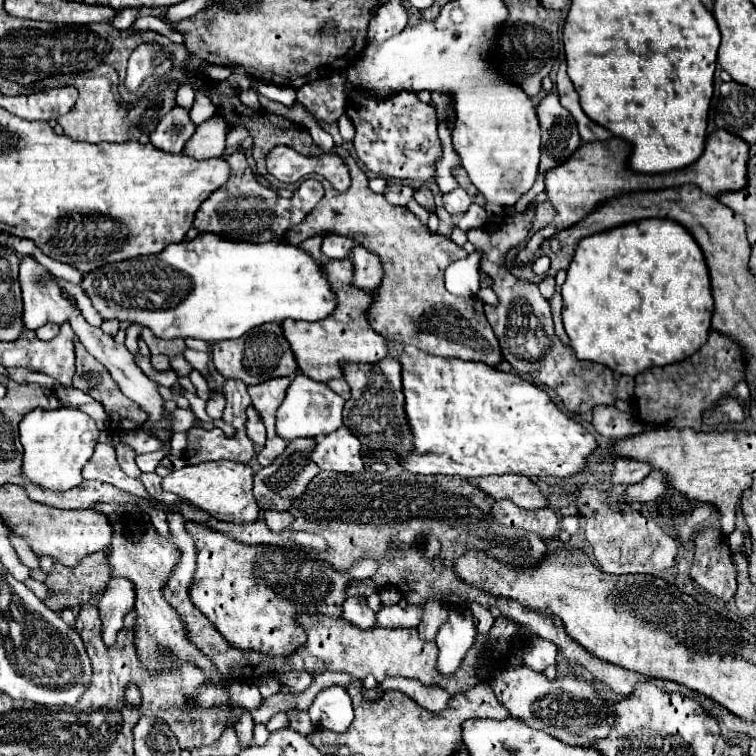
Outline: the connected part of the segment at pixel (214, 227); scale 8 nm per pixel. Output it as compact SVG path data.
M243 152L231 154L227 162L231 166L229 182L219 190L215 190L197 210L193 226L199 230L199 234L211 232L233 242L279 242L283 240L283 234L287 234L287 230L297 226L323 198L323 186L317 180L301 184L291 200L281 198L273 190L263 188L253 178L253 172Z

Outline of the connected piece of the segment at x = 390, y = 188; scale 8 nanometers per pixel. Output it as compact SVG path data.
M387 182L387 188L385 188L383 196L387 198L389 204L405 206L413 198L413 188L403 186L403 184L395 184L395 182Z

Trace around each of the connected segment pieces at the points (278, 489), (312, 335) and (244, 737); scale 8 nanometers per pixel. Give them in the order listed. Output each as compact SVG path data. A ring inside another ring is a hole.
M295 438L287 444L283 454L275 458L275 462L267 468L261 468L255 474L255 482L265 482L265 486L257 486L259 490L259 506L273 510L289 510L289 500L295 500L301 492L305 492L307 484L313 476L321 472L321 468L311 460L311 452L315 450L315 438ZM289 494L289 498L285 498Z
M349 258L333 260L327 266L323 266L323 270L339 298L335 314L331 314L331 318L325 318L323 322L285 320L283 330L299 362L299 370L319 382L329 382L333 378L343 376L341 362L367 362L367 364L379 362L387 356L389 348L387 340L369 326L367 310L373 304L373 296L371 292L353 286L353 262Z
M243 710L241 718L233 724L233 728L237 732L237 738L241 742L241 748L247 748L247 746L253 744L253 724L255 722L251 718L251 712L247 712L247 710Z

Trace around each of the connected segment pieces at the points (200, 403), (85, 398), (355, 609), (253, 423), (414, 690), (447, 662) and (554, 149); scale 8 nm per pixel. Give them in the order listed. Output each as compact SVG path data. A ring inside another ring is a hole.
M184 390L184 396L188 399L190 407L198 419L203 420L203 412L205 411L205 401L197 395L191 394Z
M59 386L57 388L57 396L63 400L63 402L67 402L67 404L71 404L71 406L81 406L81 404L87 404L87 402L93 402L93 398L89 396L89 394L85 394L85 392L81 392L81 390L77 390L77 388L65 388L65 386Z
M351 596L343 602L343 618L363 630L377 628L377 616L369 608L365 596Z
M249 406L249 408L247 408L247 416L249 416L249 420L247 420L247 436L249 436L255 444L263 446L263 444L265 444L265 438L267 438L267 432L265 432L263 420L259 418L259 412L257 412L253 406Z
M389 678L387 682L381 684L383 690L399 690L403 694L407 694L409 698L413 698L421 708L429 710L429 712L441 712L447 702L449 702L449 694L447 690L443 690L441 686L425 686L419 680L405 680L405 678Z
M451 608L447 622L439 628L435 642L439 649L437 668L441 674L453 674L467 650L473 646L477 636L477 628L473 624L473 616L465 608Z
M549 92L537 106L537 118L539 118L539 124L541 124L541 164L539 164L539 176L537 176L537 182L535 186L523 194L515 205L511 207L505 207L504 213L508 216L512 216L518 213L523 213L527 209L529 203L539 194L545 190L545 174L549 168L555 168L559 164L563 164L579 146L581 146L581 140L579 140L579 132L577 132L577 124L573 120L573 116L559 104L559 96L555 92Z

